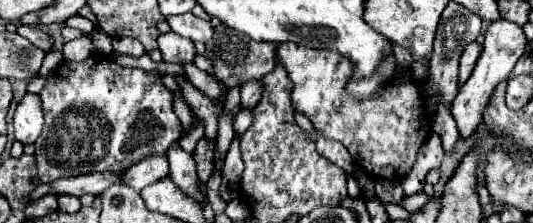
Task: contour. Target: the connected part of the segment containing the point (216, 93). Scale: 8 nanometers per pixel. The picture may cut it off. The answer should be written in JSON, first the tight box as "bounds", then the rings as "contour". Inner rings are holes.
{"bounds":[182,63,226,99],"contour":[[[182,63],[182,69],[184,69],[186,77],[188,77],[200,91],[204,91],[208,97],[212,97],[212,99],[224,99],[226,89],[222,89],[222,85],[218,85],[210,75],[206,75],[204,71],[200,71],[194,63]]]}

